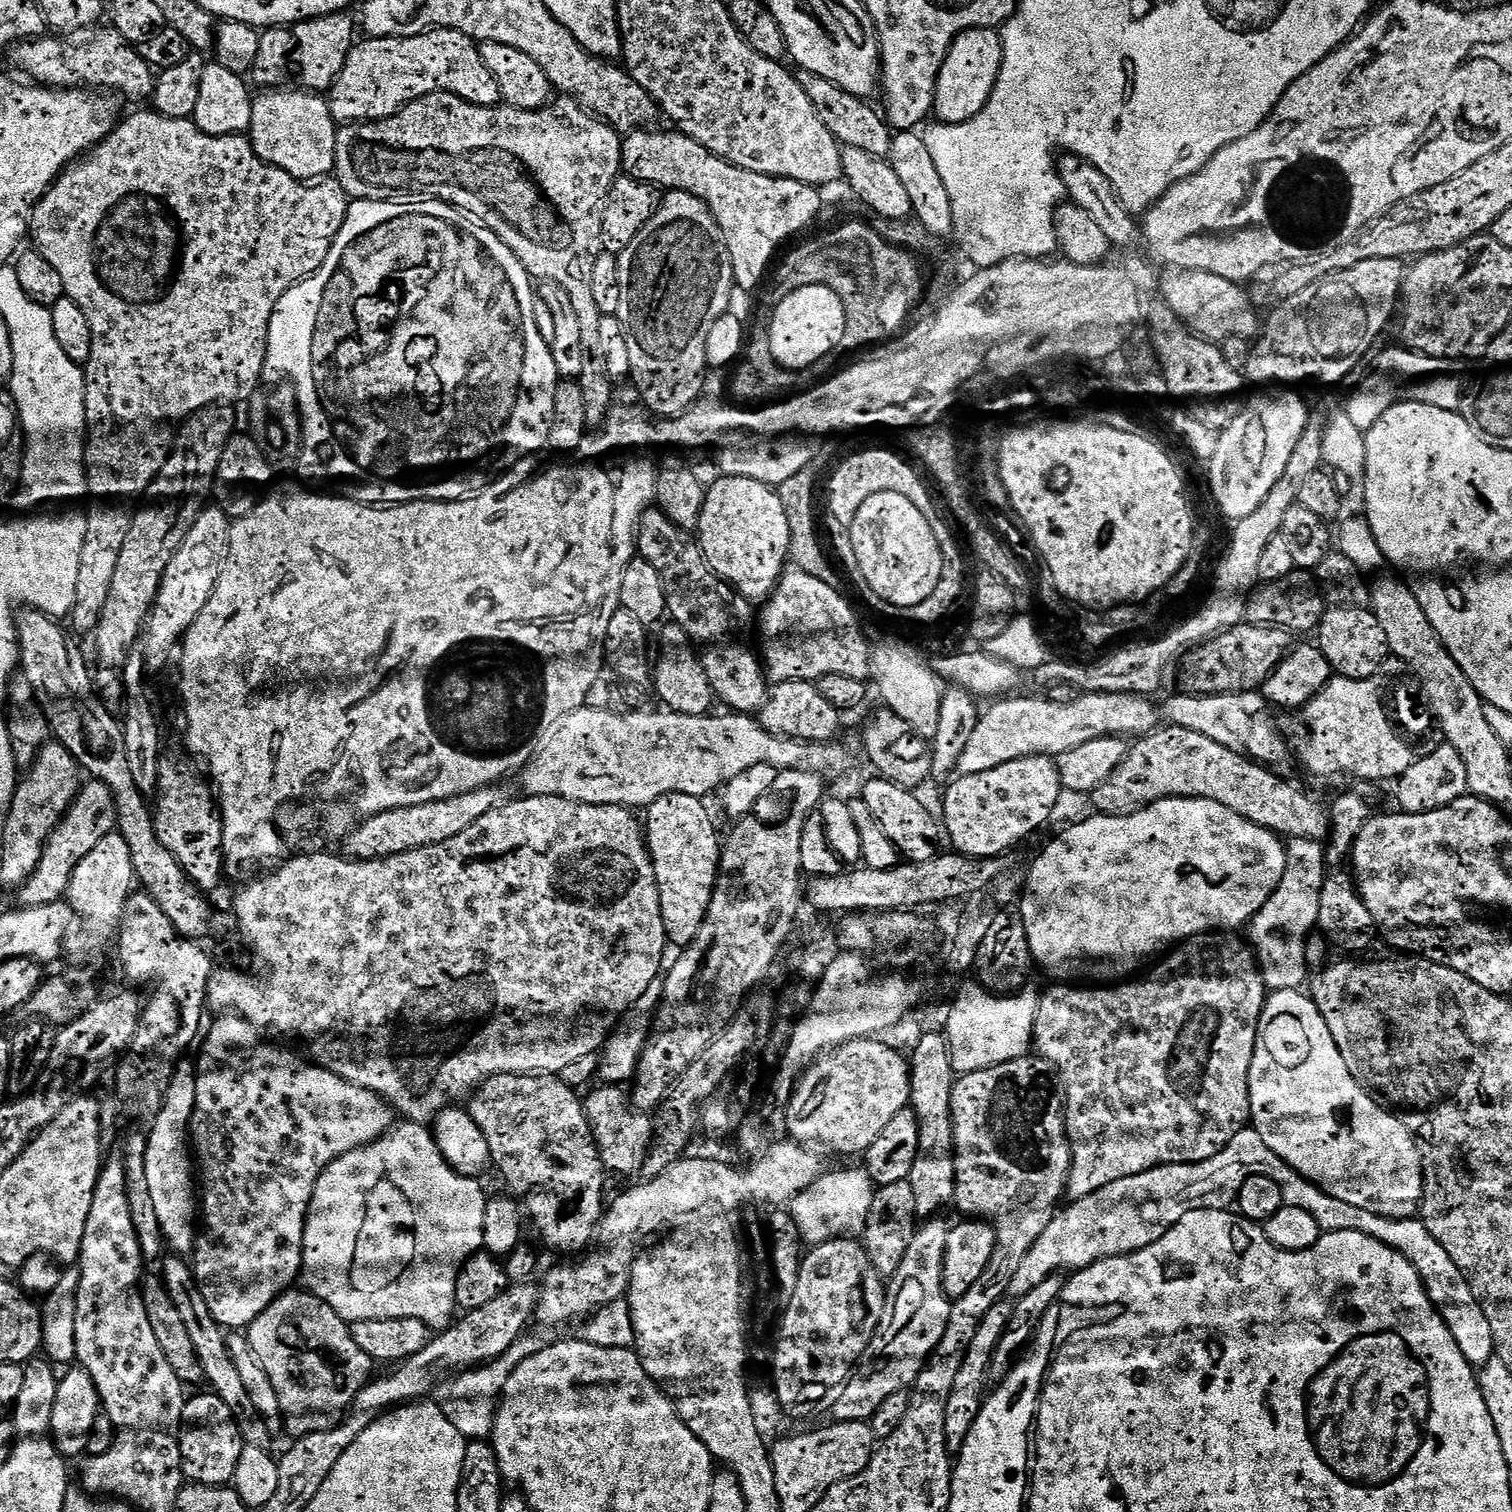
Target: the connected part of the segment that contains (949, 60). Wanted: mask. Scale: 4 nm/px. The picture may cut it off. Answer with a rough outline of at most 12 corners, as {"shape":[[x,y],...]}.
{"shape":[[995,28],[960,32],[942,62],[934,116],[986,106],[1002,66]]}

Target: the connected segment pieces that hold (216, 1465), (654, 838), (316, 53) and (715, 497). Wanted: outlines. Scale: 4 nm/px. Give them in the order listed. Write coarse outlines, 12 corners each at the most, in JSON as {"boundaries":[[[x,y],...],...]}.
{"boundaries":[[[222,1398],[184,1406],[185,1481],[231,1485],[246,1447]],[[701,797],[646,808],[646,843],[673,945],[695,938],[722,836]],[[347,11],[267,29],[261,89],[324,94],[354,47]],[[721,475],[704,493],[707,565],[748,600],[790,560],[780,493]]]}

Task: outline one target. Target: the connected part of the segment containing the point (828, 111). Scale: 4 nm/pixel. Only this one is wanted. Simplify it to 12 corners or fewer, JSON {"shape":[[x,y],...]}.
{"shape":[[801,71],[822,126],[844,148],[887,157],[894,132],[879,111]]}

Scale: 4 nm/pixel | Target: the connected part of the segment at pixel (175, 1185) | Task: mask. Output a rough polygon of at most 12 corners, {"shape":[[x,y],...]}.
{"shape":[[181,1062],[147,1129],[146,1182],[167,1245],[196,1247],[190,1151],[196,1064]]}

